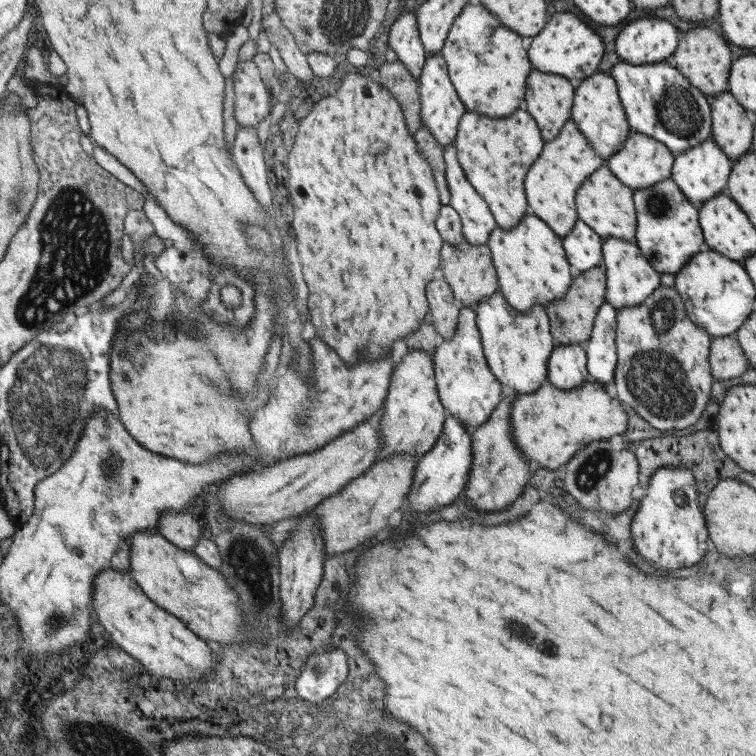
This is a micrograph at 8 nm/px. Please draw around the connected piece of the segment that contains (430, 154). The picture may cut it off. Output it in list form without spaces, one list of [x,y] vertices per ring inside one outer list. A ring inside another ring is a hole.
[[[421,126],[413,137],[416,139],[418,151],[426,157],[426,161],[432,167],[432,175],[434,175],[434,181],[436,181],[440,204],[442,206],[450,204],[451,194],[445,177],[445,158],[443,157],[445,148],[424,126]]]

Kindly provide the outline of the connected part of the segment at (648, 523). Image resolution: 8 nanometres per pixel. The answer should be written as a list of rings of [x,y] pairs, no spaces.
[[[676,466],[676,468],[660,468],[654,472],[648,481],[648,490],[642,498],[638,512],[633,517],[631,524],[632,541],[634,547],[649,563],[664,566],[668,570],[695,565],[702,560],[707,552],[710,540],[706,529],[704,509],[698,502],[696,477],[690,468]]]

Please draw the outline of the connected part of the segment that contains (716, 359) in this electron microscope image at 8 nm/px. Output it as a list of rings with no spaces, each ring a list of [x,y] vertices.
[[[734,335],[713,337],[709,363],[713,377],[718,380],[738,378],[749,367],[744,349]]]

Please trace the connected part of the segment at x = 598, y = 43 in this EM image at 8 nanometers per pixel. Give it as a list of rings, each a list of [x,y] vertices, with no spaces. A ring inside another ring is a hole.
[[[558,12],[550,18],[546,28],[532,40],[528,56],[532,60],[532,68],[548,74],[556,74],[570,78],[585,79],[597,72],[602,56],[604,42],[596,30],[590,28],[590,22],[584,22],[586,16],[576,16],[570,12]]]

